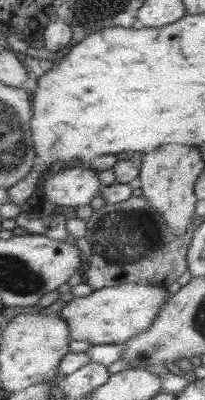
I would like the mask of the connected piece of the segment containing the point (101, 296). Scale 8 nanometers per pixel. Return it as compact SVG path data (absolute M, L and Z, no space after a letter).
M137 280L131 284L120 284L92 290L87 296L73 297L57 312L58 317L65 322L68 330L68 340L87 340L90 346L96 344L119 344L123 345L129 338L142 333L156 317L158 308L166 301L169 293L161 286L143 286Z

